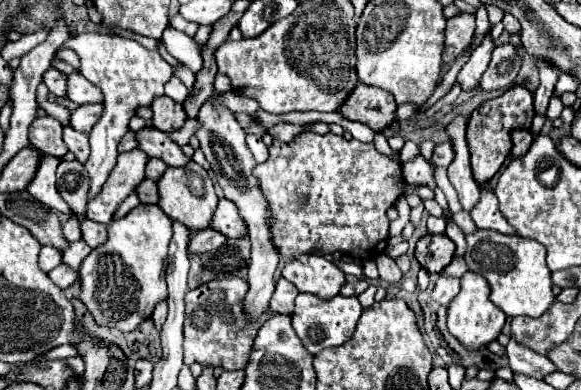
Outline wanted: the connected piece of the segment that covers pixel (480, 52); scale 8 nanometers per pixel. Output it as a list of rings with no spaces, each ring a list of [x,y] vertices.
[[[485,34],[485,38],[481,40],[481,44],[471,52],[469,60],[465,62],[465,66],[461,68],[457,82],[463,86],[463,90],[473,90],[477,86],[477,80],[483,76],[487,64],[489,64],[489,56],[495,48],[495,40],[491,34]]]

